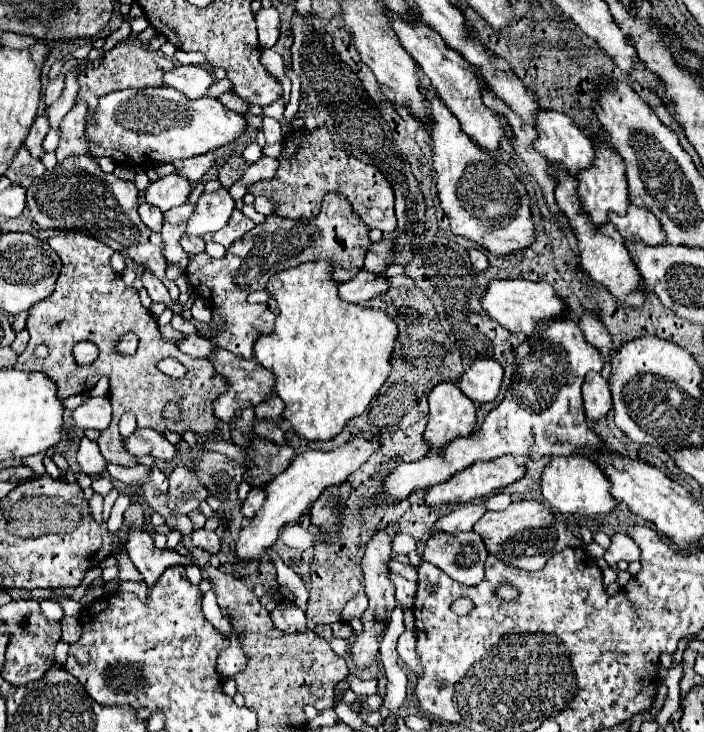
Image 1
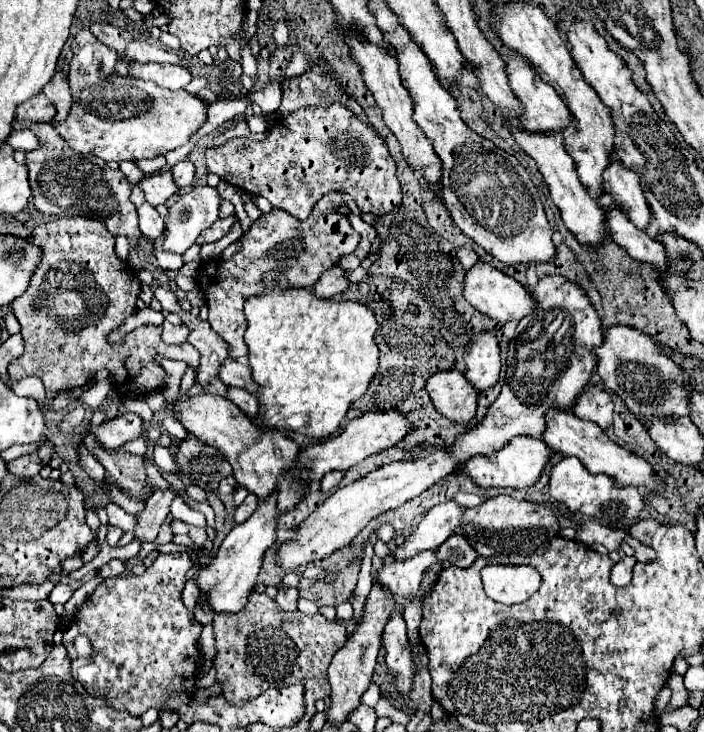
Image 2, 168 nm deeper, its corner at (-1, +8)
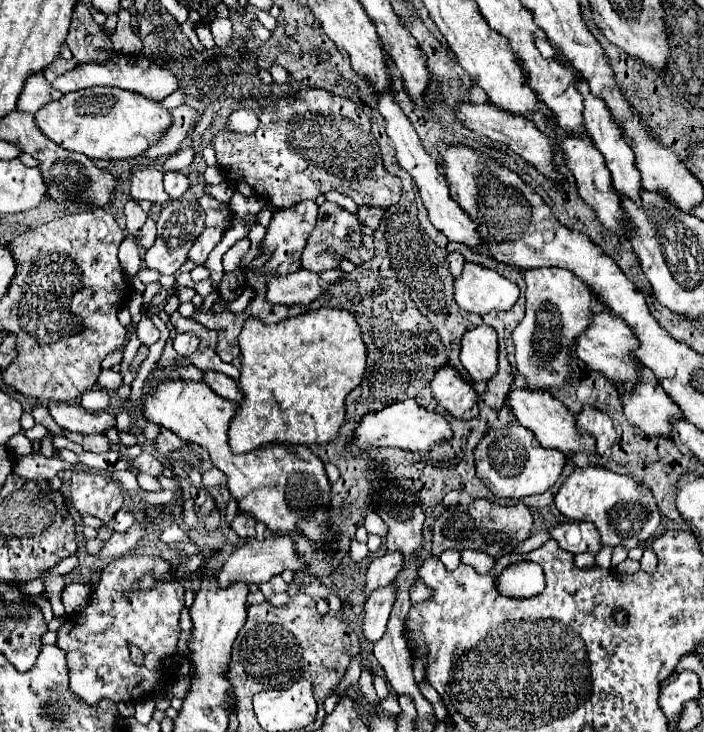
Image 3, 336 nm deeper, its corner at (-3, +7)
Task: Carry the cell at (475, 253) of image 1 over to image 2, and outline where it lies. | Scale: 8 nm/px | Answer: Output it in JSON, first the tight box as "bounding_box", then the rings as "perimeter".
{"bounding_box":[456,248,478,270],"perimeter":[[[460,248],[460,250],[456,252],[456,258],[462,262],[462,266],[464,266],[466,270],[478,262],[478,256],[476,256],[476,252],[474,252],[472,248]]]}

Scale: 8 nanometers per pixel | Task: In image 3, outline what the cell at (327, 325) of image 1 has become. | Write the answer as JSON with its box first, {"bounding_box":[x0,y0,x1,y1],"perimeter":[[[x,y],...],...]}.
{"bounding_box":[228,307,366,453],"perimeter":[[[322,307],[318,311],[288,317],[276,325],[264,325],[258,317],[250,317],[240,333],[240,349],[242,369],[238,385],[244,391],[244,401],[238,405],[228,431],[234,453],[248,453],[274,441],[290,445],[318,445],[328,443],[338,435],[338,429],[344,423],[344,399],[352,389],[360,387],[366,371],[366,345],[354,313]]]}

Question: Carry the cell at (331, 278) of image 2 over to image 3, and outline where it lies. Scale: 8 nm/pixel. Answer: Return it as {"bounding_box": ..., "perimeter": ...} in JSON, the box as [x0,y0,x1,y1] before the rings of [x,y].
{"bounding_box":[266,269,326,307],"perimeter":[[[300,269],[286,277],[268,279],[266,285],[268,285],[266,299],[270,303],[282,303],[282,305],[308,307],[322,293],[326,293],[326,289],[320,283],[320,275],[306,269]]]}

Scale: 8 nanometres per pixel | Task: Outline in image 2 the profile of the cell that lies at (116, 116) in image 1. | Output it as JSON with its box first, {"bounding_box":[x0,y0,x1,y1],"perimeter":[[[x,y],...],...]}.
{"bounding_box":[50,76,208,162],"perimeter":[[[108,76],[96,86],[84,88],[70,114],[62,122],[50,122],[74,152],[94,154],[104,162],[142,160],[164,156],[166,152],[186,144],[186,140],[206,120],[208,106],[186,90],[164,90],[158,84],[132,80],[124,76]]]}

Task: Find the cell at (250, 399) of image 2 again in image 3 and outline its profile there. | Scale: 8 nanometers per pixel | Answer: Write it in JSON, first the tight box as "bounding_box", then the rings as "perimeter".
{"bounding_box":[204,371,242,403],"perimeter":[[[206,371],[204,373],[204,383],[208,383],[220,397],[230,399],[234,403],[242,403],[242,391],[238,387],[238,383],[222,373],[216,371]]]}

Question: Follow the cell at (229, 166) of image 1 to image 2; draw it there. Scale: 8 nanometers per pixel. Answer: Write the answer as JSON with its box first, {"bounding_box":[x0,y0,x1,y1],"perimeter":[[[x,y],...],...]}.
{"bounding_box":[206,102,402,220],"perimeter":[[[340,102],[326,106],[306,106],[292,112],[288,118],[280,120],[266,132],[262,142],[234,138],[224,146],[206,150],[206,168],[208,172],[218,174],[224,182],[254,194],[264,196],[274,208],[282,208],[296,218],[306,220],[312,206],[328,192],[348,192],[362,212],[372,216],[382,216],[392,212],[402,202],[400,182],[396,178],[396,162],[390,158],[384,140],[370,128],[366,122],[356,118]]]}

